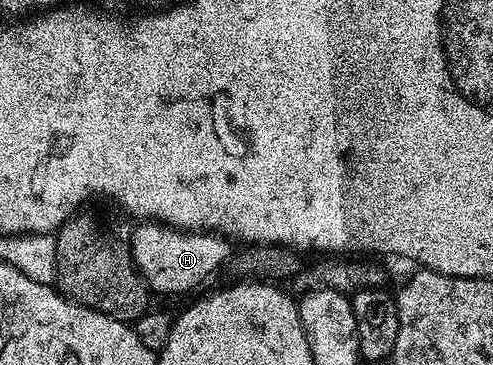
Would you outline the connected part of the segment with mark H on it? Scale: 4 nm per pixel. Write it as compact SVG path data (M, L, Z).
M138 223L129 234L134 266L151 294L190 293L210 276L217 274L232 256L227 238L209 231L183 231L161 223Z

